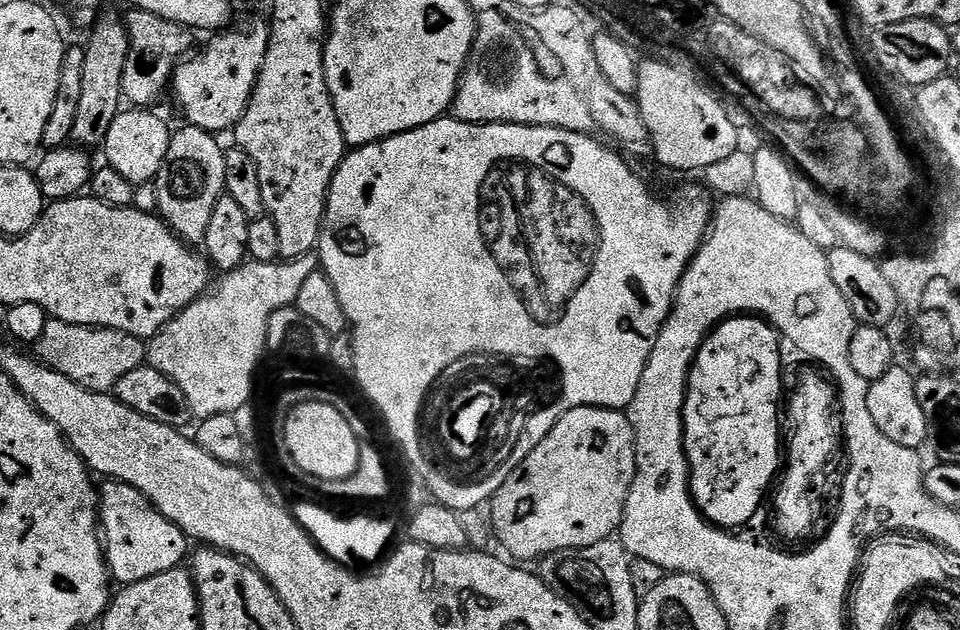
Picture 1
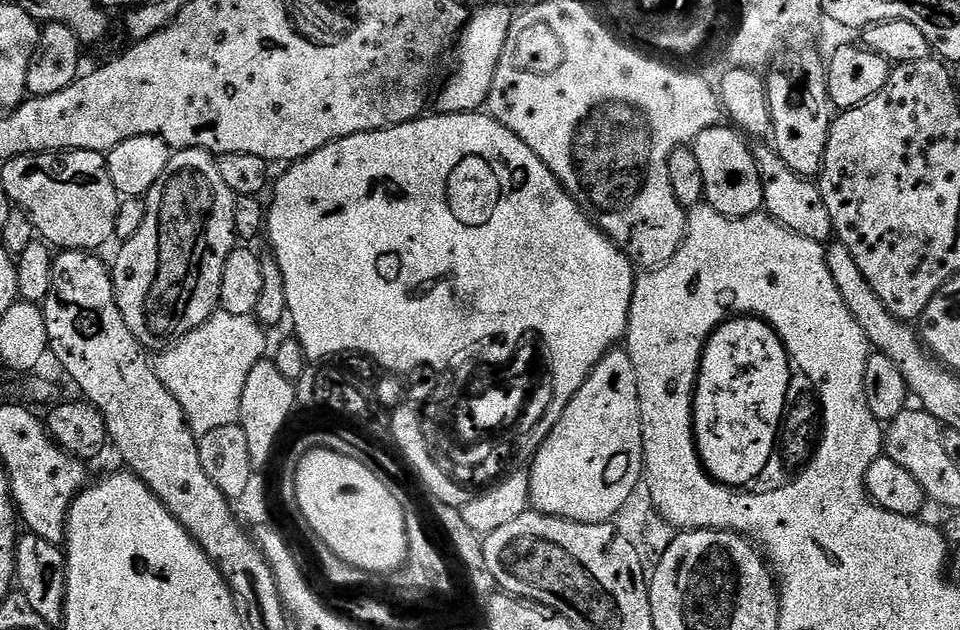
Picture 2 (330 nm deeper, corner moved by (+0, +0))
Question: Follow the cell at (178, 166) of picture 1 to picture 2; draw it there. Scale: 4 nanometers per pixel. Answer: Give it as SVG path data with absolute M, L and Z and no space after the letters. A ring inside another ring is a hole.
M186 148L170 158L162 178L154 182L146 197L146 222L134 238L119 245L116 261L111 261L112 288L116 291L116 305L130 326L130 334L146 350L171 348L181 336L194 331L217 311L222 290L222 270L226 258L237 247L238 237L234 226L236 195L222 182L218 174L217 157L202 148Z

